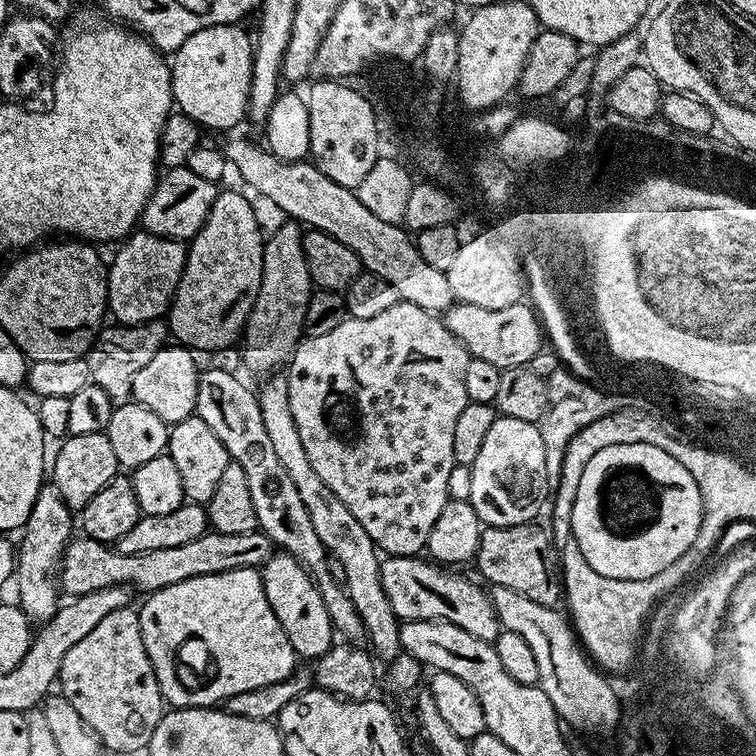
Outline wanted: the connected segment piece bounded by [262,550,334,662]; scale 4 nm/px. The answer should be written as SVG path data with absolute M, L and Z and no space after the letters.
M283 550L277 551L264 563L262 575L270 610L274 610L278 622L282 622L282 630L286 630L286 638L290 638L290 646L294 646L297 657L304 659L305 656L308 662L315 662L319 656L326 654L326 650L333 648L334 629L330 614L326 614L326 602L322 602L322 594L318 594L318 586L313 582L312 575Z

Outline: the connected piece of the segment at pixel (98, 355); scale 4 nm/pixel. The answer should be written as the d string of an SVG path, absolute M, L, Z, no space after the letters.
M163 319L151 320L149 324L111 327L105 327L97 336L86 359L90 366L92 383L102 386L102 390L106 390L106 394L110 394L114 402L124 402L132 395L134 374L138 374L138 370L142 370L142 366L149 364L150 358L154 358L154 354L158 354L158 350L165 347L169 330Z

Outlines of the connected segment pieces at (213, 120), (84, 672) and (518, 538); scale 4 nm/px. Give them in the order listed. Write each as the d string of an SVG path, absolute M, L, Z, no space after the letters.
M227 24L203 28L198 34L190 34L190 38L182 42L179 52L171 57L175 107L205 129L232 128L240 119L245 119L254 40L251 35L244 36L242 29Z
M129 606L106 614L106 618L102 618L102 622L98 622L98 626L94 626L94 630L90 630L90 634L86 634L86 638L82 638L82 642L77 642L67 652L66 658L62 658L58 688L68 699L70 706L74 706L78 714L82 714L82 722L86 722L88 729L107 751L108 748L112 752L136 752L139 748L140 751L147 749L158 722L165 714L166 705L164 696L160 693L158 678L154 674L154 666L146 654L146 646L142 646L139 611Z
M529 522L514 526L485 527L474 564L480 567L489 585L518 590L518 594L534 598L534 602L542 602L542 606L556 608L562 600L562 576L557 565L556 568L552 565L554 543L549 529L539 528L538 525Z

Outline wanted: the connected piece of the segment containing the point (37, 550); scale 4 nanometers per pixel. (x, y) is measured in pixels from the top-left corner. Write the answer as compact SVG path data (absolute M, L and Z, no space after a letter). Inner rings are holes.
M46 482L41 485L38 498L30 510L30 518L22 529L24 545L21 543L16 558L14 588L20 595L18 607L33 622L45 622L56 613L62 603L62 589L57 576L64 551L74 536L74 512L62 498L55 484ZM73 528L73 532L72 532Z

